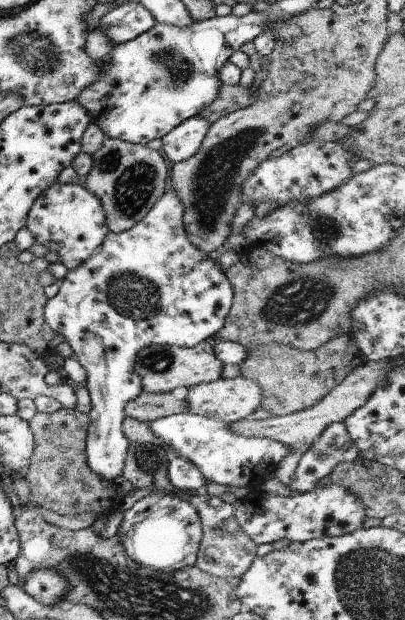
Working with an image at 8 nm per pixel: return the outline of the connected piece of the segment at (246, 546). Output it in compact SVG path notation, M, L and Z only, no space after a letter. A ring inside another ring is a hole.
M204 486L194 496L181 498L192 504L201 521L201 542L197 551L195 567L214 577L242 577L256 558L256 544L246 536L234 519L234 508L219 497L208 496Z

